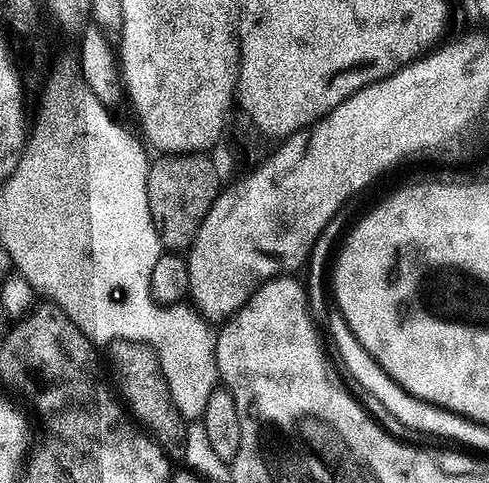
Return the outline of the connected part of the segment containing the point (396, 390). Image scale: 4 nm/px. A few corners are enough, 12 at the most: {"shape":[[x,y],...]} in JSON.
{"shape":[[330,311],[340,366],[407,429],[443,441],[455,412],[396,383],[363,349],[343,313]]}

